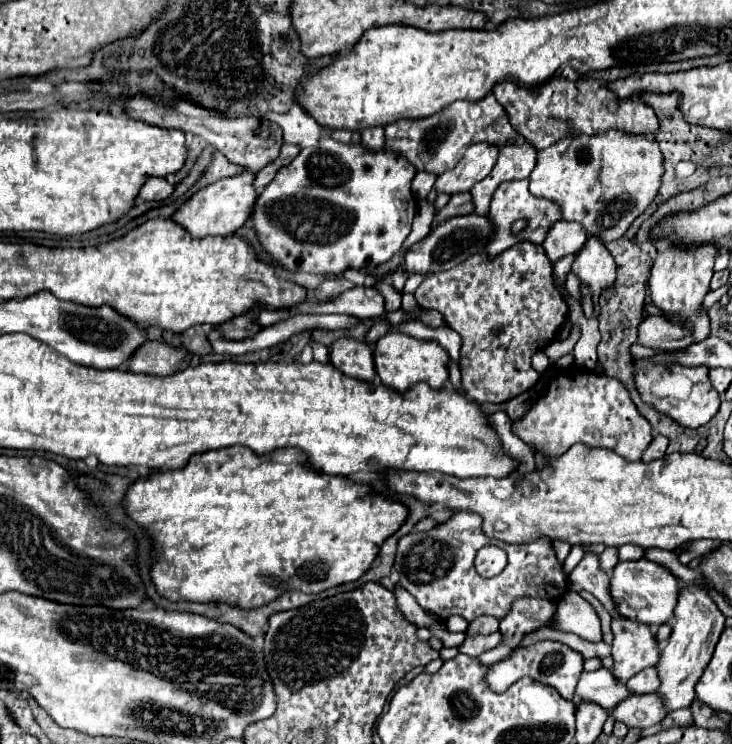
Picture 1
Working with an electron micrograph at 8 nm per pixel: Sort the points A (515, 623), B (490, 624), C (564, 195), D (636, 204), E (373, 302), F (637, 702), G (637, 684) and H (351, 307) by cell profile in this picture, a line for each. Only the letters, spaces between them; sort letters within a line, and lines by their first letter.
A
B
C D
E H
F
G

